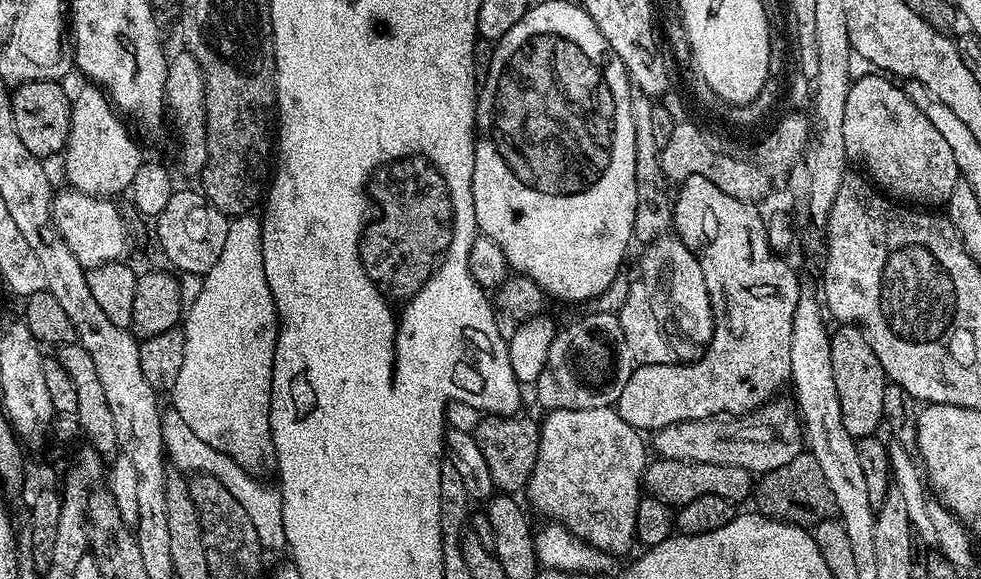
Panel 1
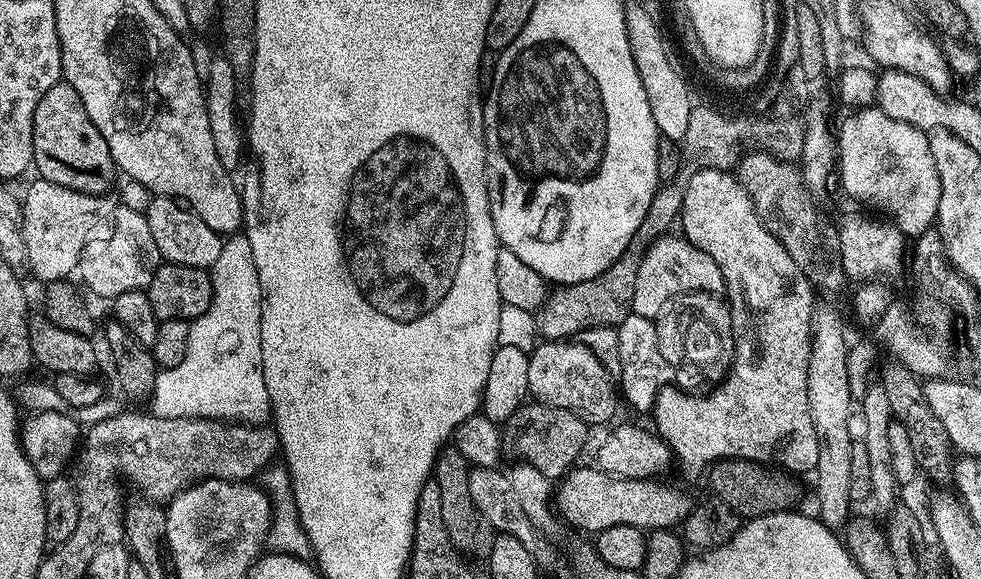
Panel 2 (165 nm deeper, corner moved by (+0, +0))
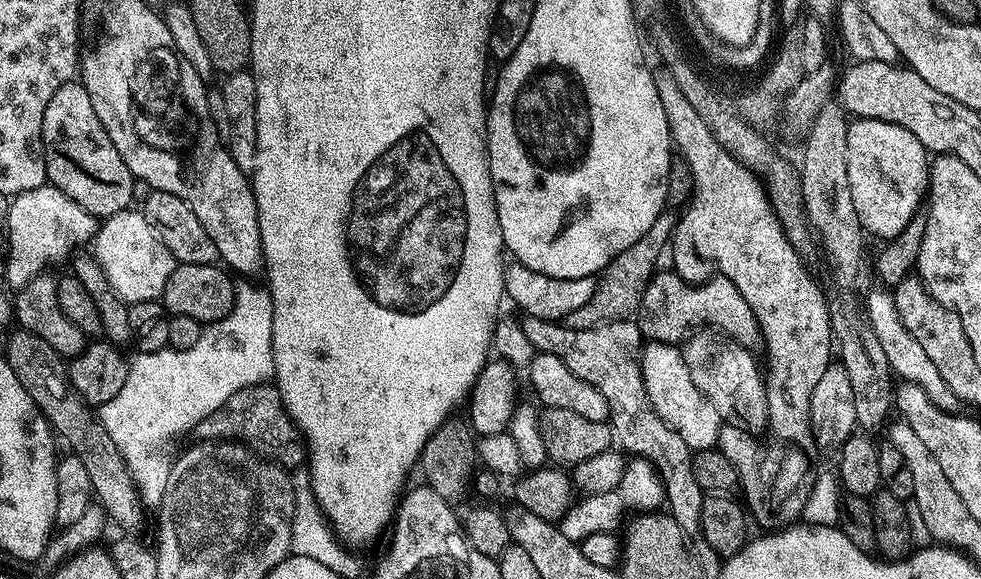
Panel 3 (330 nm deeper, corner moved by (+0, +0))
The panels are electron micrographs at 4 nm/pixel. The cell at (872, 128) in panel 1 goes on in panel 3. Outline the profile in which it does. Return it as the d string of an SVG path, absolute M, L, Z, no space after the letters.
M853 119L846 134L846 174L850 178L850 199L854 202L854 214L858 214L860 227L869 237L877 236L877 241L893 240L906 222L921 211L920 199L923 196L925 199L930 188L930 153L910 130L894 126L894 122Z

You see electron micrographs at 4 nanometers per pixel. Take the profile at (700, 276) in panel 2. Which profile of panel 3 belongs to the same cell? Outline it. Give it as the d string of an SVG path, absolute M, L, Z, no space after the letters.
M660 270L653 275L652 282L644 291L640 303L638 323L640 335L645 341L679 345L689 335L687 332L691 328L700 328L696 330L721 328L724 331L721 333L728 338L760 336L760 327L754 318L754 310L750 310L746 298L738 294L738 286L734 286L734 282L717 274L703 284L690 284L676 275L675 271L667 271Z

